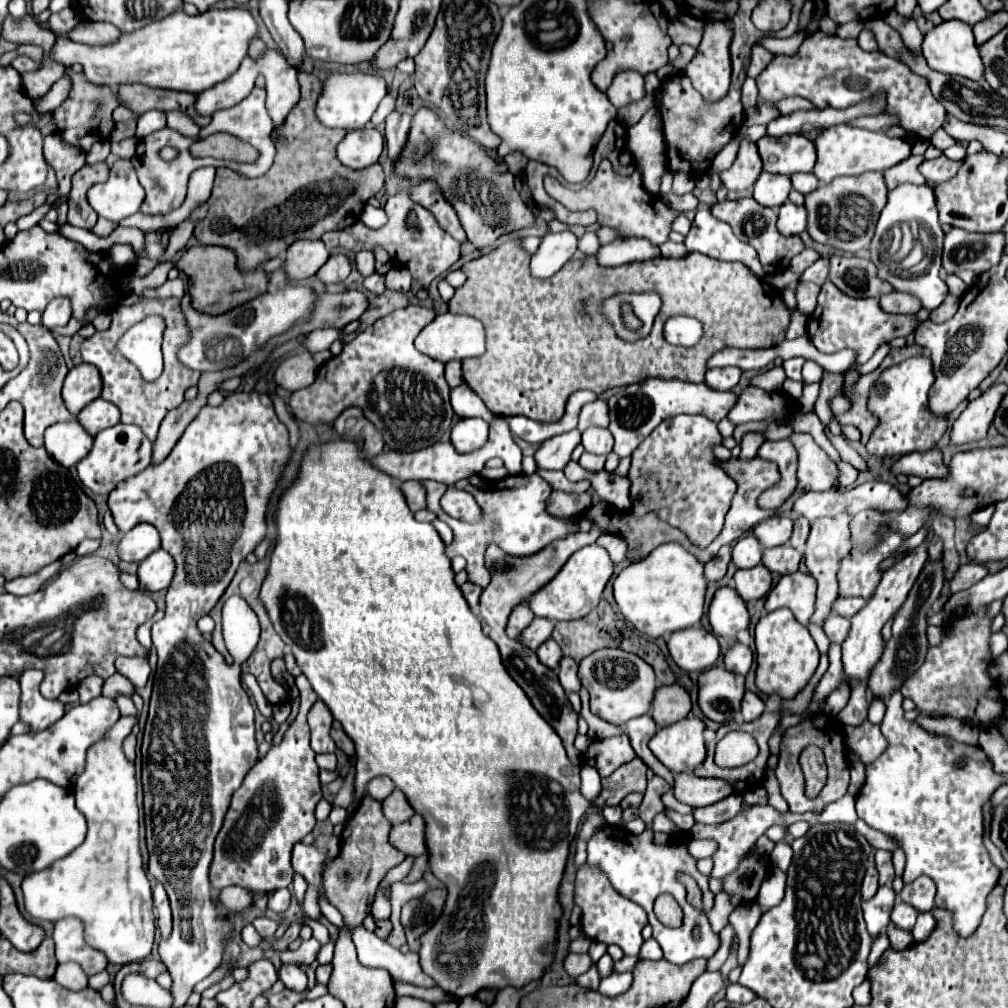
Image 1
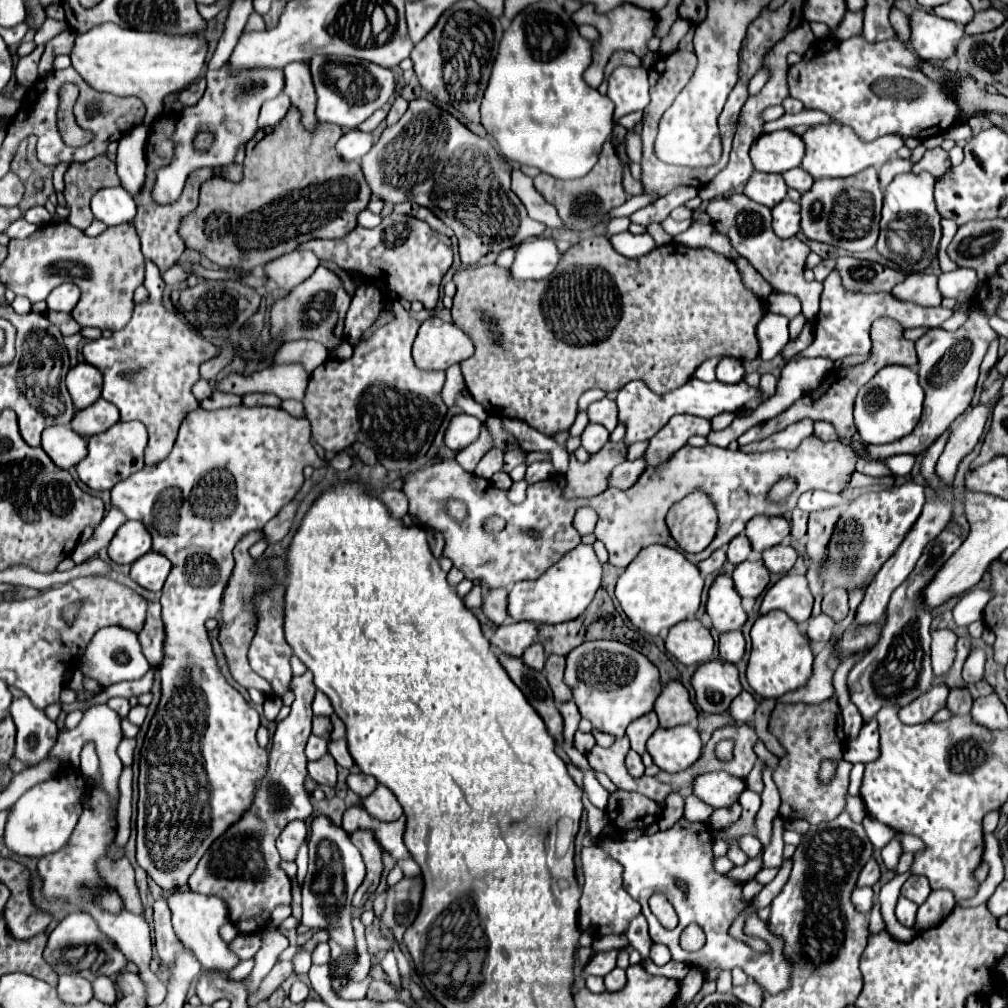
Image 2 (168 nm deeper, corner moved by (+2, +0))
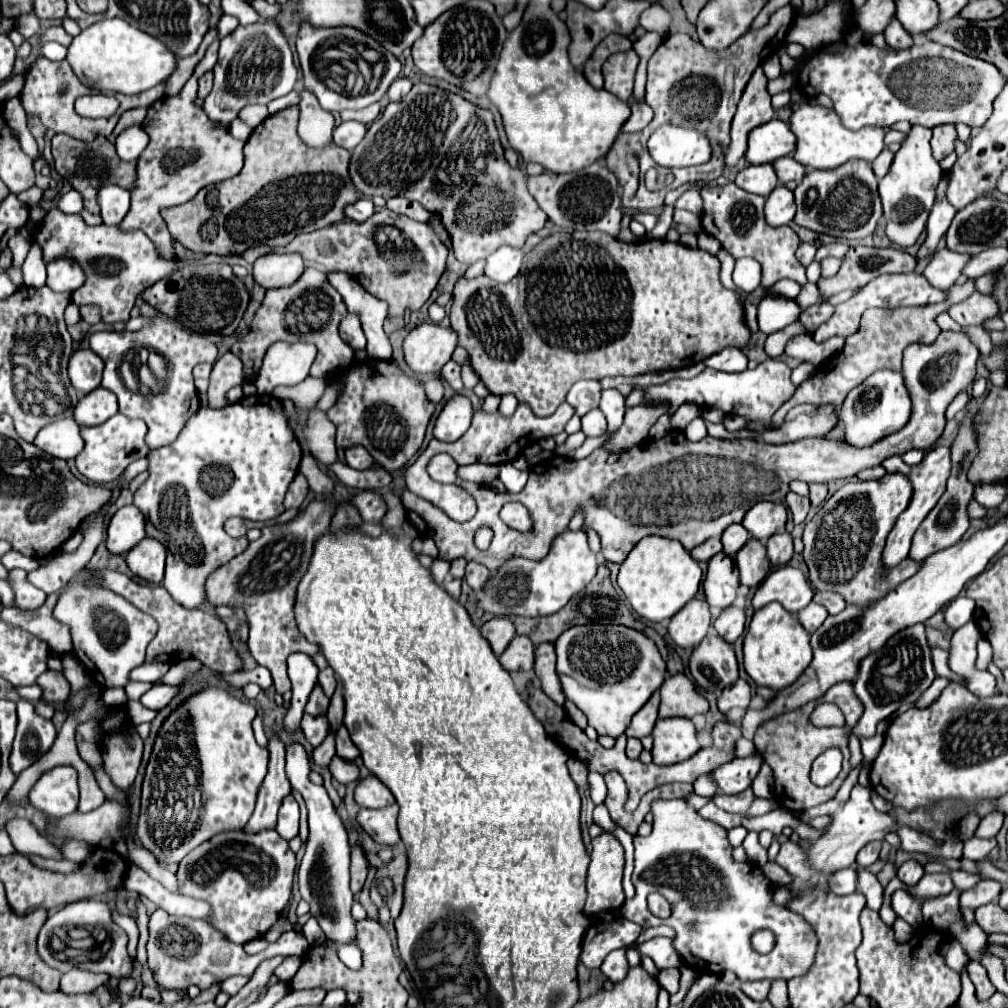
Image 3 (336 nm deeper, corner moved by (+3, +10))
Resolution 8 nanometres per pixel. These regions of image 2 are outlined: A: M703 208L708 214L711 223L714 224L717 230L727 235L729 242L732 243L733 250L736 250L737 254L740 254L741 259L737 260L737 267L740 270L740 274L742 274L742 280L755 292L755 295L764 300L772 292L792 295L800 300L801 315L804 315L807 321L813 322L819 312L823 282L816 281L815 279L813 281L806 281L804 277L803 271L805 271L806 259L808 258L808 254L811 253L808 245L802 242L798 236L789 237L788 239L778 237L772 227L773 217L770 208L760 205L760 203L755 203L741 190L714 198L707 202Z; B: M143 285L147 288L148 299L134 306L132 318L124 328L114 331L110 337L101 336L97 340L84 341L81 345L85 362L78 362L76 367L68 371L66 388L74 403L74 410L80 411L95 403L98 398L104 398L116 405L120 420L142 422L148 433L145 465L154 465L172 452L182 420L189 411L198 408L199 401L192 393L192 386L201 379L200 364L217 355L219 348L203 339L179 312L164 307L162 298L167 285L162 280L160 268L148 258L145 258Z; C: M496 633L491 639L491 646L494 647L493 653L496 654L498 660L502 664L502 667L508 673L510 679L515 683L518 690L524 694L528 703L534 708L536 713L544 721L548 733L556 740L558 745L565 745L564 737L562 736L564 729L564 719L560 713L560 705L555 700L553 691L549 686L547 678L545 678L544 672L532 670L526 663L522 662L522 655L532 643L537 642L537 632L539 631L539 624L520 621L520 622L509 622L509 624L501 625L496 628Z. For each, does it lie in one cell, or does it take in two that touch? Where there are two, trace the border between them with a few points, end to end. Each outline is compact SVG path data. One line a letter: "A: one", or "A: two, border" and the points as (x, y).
A: two, border (741, 258), (747, 260), (771, 286), (773, 291)
B: two, border (85, 362), (87, 361), (95, 366), (102, 375), (101, 397)
C: two, border (494, 649), (496, 648), (504, 653), (521, 657)

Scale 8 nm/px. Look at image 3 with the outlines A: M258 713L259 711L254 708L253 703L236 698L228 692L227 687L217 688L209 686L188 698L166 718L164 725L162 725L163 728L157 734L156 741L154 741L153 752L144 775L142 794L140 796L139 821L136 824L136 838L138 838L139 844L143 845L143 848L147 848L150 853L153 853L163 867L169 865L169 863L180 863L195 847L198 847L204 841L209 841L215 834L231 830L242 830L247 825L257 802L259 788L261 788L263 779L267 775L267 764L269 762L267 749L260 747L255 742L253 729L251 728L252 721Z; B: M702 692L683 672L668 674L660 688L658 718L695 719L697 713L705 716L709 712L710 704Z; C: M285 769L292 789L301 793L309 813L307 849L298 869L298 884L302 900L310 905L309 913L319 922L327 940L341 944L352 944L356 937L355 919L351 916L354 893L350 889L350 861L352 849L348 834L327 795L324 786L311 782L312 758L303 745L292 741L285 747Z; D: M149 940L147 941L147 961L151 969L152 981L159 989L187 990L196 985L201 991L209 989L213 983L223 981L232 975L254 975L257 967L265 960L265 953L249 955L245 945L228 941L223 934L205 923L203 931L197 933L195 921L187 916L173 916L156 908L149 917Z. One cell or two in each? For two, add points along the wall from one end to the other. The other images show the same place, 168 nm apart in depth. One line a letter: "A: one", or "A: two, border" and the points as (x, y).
A: one
B: one
C: one
D: one

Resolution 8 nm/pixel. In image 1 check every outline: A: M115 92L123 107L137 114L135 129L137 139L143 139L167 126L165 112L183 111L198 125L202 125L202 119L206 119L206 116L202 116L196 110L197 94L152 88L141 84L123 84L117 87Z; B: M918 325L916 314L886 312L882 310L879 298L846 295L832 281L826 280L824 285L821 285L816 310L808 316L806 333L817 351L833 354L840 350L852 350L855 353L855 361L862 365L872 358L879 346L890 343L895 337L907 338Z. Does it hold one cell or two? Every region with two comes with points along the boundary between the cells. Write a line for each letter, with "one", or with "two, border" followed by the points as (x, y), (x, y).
A: two, border (164, 112), (158, 109), (150, 109), (137, 117)
B: one

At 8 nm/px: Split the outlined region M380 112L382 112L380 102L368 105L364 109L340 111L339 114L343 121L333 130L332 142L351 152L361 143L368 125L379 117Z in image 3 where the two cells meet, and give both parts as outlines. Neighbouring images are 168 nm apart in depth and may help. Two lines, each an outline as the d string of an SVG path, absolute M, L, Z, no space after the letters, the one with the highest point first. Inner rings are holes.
M377 102L375 104L368 105L368 107L364 109L344 110L340 111L339 114L341 116L341 120L343 121L355 120L368 126L373 123L377 117L379 117L380 112L382 112L380 102Z
M342 121L340 125L333 130L332 142L351 152L351 150L355 149L355 147L361 143L363 137L366 135L367 129L368 126L364 125L364 123L359 123L359 121Z

